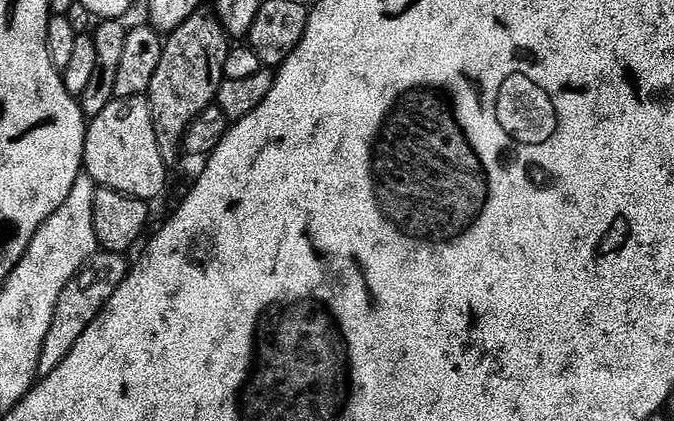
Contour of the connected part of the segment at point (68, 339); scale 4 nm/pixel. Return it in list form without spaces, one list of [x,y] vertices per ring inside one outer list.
[[[97,251],[96,255],[80,269],[79,276],[64,287],[58,298],[55,323],[48,335],[46,348],[49,353],[53,352],[56,358],[60,358],[71,352],[73,343],[87,330],[89,324],[95,322],[96,317],[103,312],[108,299],[128,277],[130,264],[124,260],[127,259],[119,252]]]

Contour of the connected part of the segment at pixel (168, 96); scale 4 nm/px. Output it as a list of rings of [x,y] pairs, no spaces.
[[[208,10],[195,12],[189,20],[182,22],[182,26],[178,26],[175,32],[164,40],[162,62],[158,66],[157,73],[154,74],[154,82],[150,82],[146,96],[152,105],[152,121],[165,164],[175,165],[175,160],[182,156],[184,136],[188,133],[189,126],[200,117],[202,112],[216,104],[216,95],[225,79],[224,67],[229,51],[230,37],[228,33],[224,31],[224,27],[221,26],[215,15]]]

